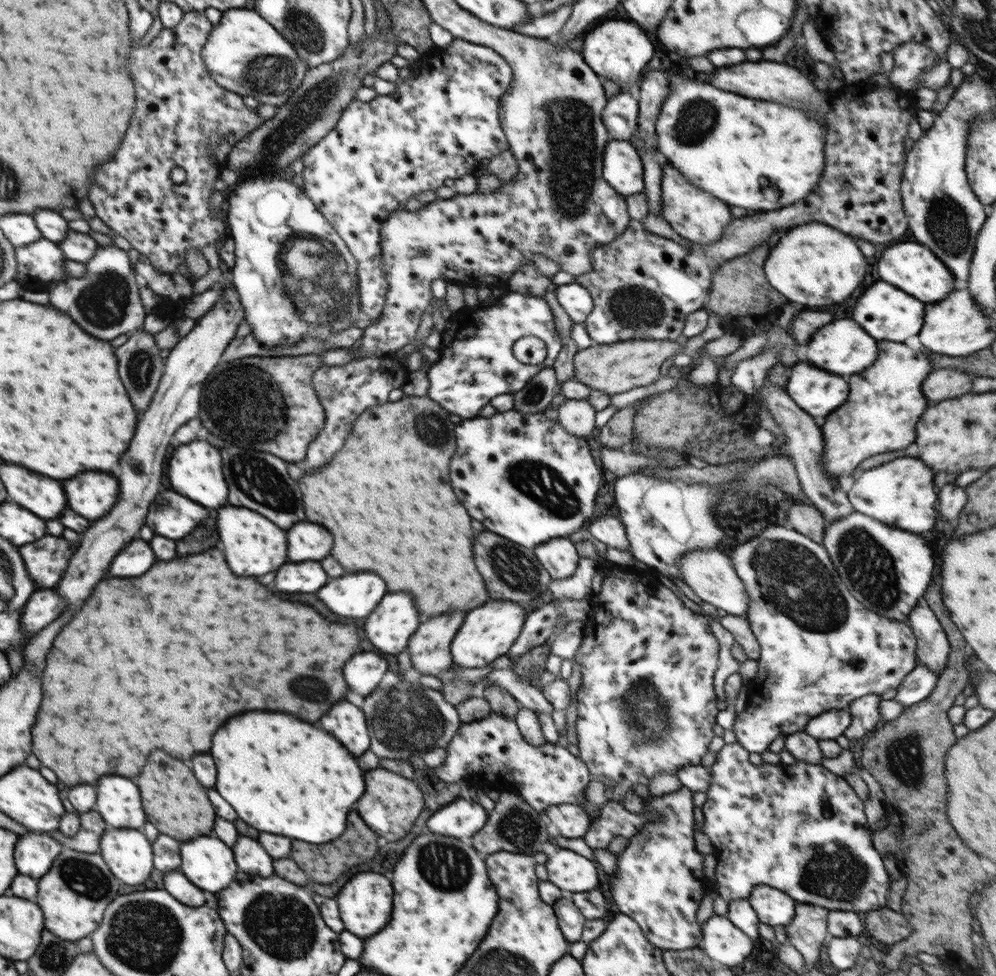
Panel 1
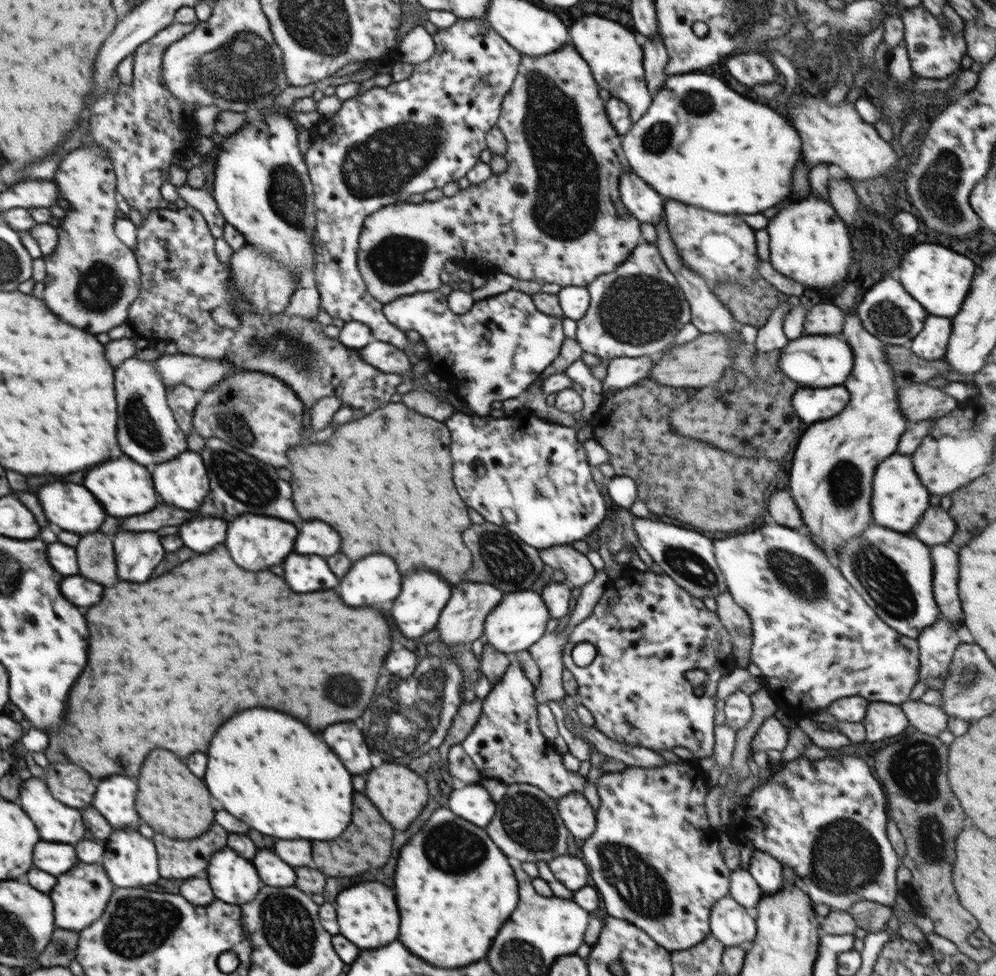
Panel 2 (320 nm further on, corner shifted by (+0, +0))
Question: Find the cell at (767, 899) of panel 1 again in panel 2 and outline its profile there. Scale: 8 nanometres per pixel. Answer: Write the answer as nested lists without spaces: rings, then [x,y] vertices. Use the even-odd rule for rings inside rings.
[[[755,850],[751,854],[748,872],[752,874],[764,895],[773,895],[782,888],[782,864],[767,852]]]

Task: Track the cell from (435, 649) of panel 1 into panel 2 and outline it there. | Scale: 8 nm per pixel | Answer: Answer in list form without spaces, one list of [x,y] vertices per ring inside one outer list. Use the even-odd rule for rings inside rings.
[[[462,582],[456,584],[451,590],[452,598],[450,602],[441,610],[439,621],[437,622],[436,629],[439,630],[439,640],[442,640],[448,648],[450,646],[458,646],[458,644],[473,643],[477,638],[484,635],[485,618],[500,604],[503,599],[503,592],[494,588],[492,584],[486,582]]]

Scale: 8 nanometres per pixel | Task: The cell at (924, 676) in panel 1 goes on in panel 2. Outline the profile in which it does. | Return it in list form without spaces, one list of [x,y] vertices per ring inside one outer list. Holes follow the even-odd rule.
[[[939,618],[933,625],[924,627],[917,639],[919,646],[919,681],[925,678],[939,677],[946,673],[954,652],[962,643],[958,636],[960,624]]]

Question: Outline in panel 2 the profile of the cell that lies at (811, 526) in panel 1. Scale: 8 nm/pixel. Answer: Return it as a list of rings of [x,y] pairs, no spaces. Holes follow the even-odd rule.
[[[786,490],[771,491],[765,512],[770,512],[772,518],[780,526],[792,527],[801,532],[807,532],[798,505]]]

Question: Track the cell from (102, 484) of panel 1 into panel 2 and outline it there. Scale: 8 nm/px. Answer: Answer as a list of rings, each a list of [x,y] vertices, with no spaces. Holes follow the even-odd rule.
[[[122,456],[118,460],[106,462],[106,464],[100,464],[94,470],[90,470],[86,474],[86,478],[84,478],[84,486],[92,494],[96,494],[96,498],[100,500],[100,504],[104,508],[108,506],[108,514],[110,516],[118,516],[118,518],[150,512],[158,504],[150,472],[144,466],[140,466],[134,460],[130,460],[128,456]]]

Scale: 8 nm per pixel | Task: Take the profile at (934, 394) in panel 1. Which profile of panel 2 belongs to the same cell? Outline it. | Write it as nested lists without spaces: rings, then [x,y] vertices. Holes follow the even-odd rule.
[[[926,382],[897,389],[899,409],[910,422],[928,421],[953,412],[960,402]]]

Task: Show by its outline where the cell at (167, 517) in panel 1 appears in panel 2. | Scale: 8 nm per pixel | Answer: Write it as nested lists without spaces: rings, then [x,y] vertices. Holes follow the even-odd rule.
[[[192,518],[180,526],[180,538],[188,548],[206,554],[226,540],[226,522],[220,518]]]

